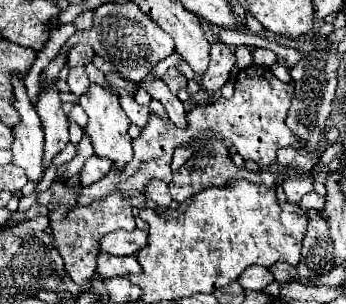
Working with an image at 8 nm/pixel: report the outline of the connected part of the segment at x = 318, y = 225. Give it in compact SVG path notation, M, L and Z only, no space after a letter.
M309 209L311 216L311 224L307 226L307 234L303 240L303 250L309 250L309 246L321 246L321 242L325 242L327 238L327 224L319 218L319 211Z

